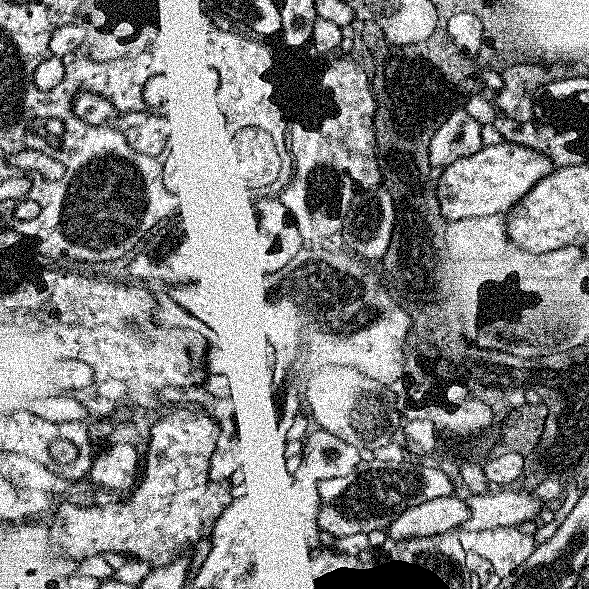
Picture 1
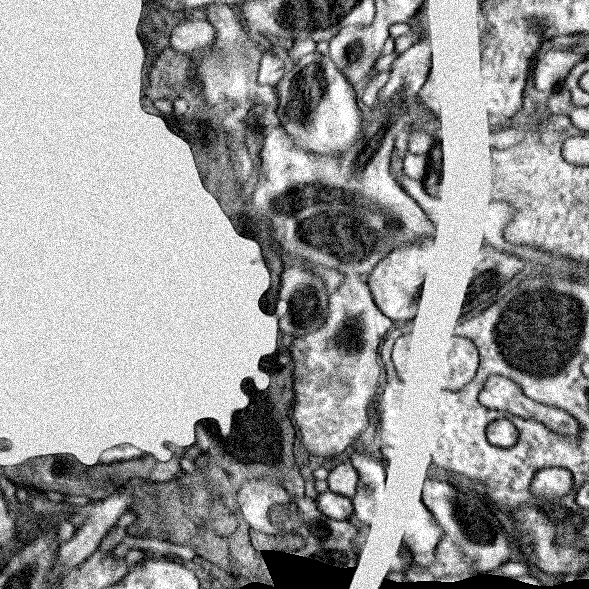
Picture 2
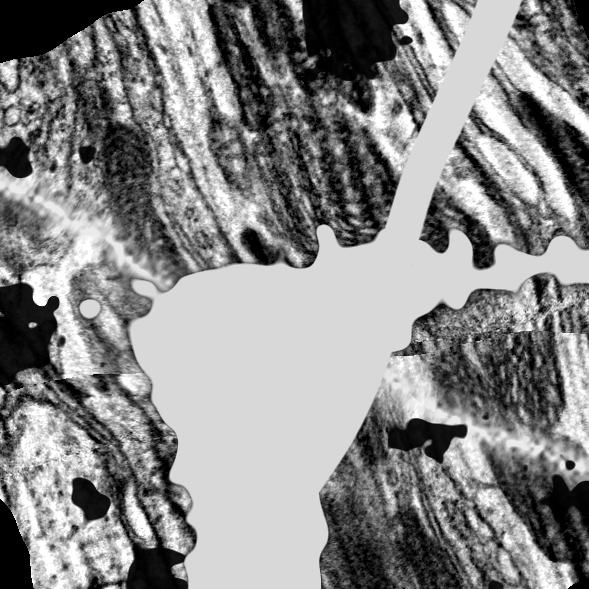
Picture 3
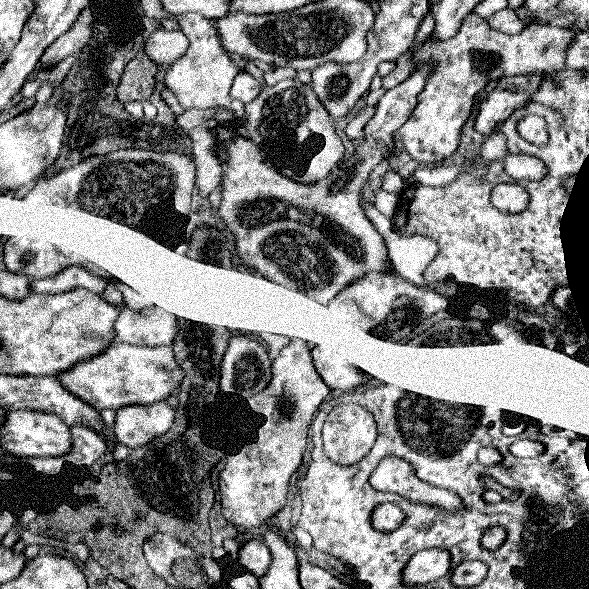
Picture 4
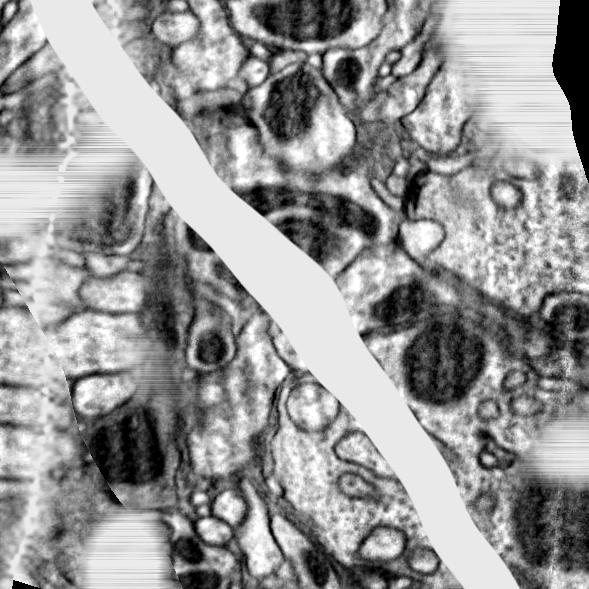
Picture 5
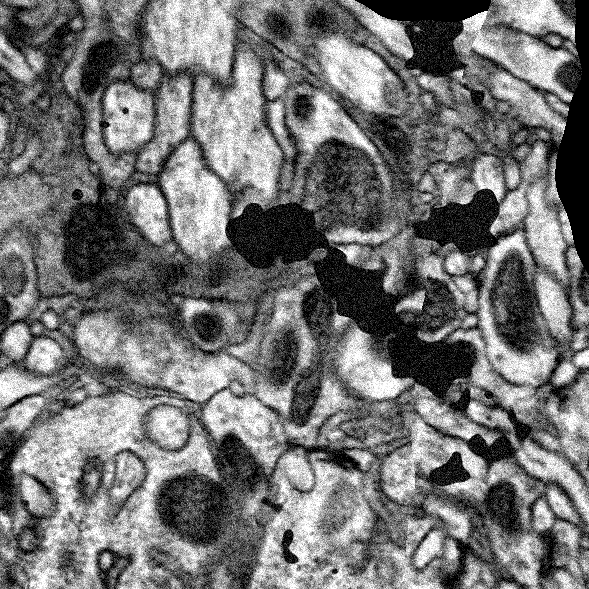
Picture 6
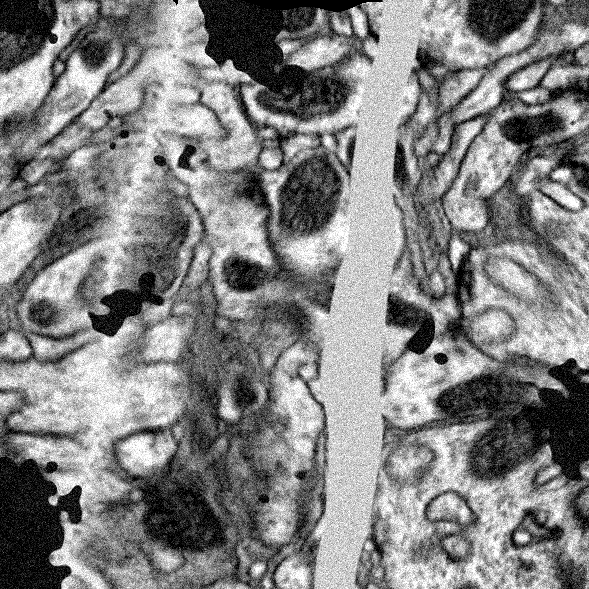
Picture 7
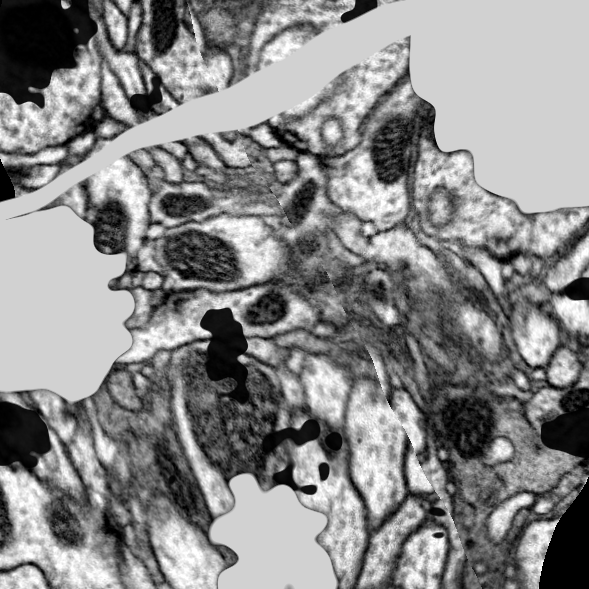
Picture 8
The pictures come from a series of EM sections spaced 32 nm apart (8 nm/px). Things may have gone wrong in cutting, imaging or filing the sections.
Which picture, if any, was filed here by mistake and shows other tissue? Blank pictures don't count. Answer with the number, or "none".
3

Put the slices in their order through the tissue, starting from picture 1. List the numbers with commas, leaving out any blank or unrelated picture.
1, 2, 4, 5, 6, 7, 8

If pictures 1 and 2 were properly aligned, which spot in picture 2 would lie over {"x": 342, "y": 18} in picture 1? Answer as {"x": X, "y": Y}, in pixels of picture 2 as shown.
{"x": 325, "y": 498}

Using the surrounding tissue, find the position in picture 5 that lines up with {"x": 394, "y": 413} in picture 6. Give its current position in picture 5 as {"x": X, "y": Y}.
{"x": 369, "y": 126}

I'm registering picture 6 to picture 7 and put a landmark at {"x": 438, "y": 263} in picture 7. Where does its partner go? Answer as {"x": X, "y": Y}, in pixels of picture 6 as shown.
{"x": 349, "y": 435}

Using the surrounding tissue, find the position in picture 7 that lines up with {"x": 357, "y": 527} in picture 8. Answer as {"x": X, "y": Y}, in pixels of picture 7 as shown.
{"x": 80, "y": 422}

